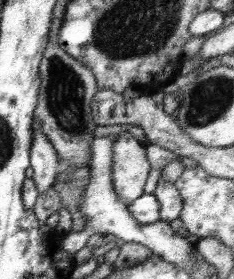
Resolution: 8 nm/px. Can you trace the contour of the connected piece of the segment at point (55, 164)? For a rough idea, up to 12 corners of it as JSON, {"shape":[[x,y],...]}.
{"shape":[[35,122],[31,129],[31,179],[38,193],[54,186],[60,161]]}

